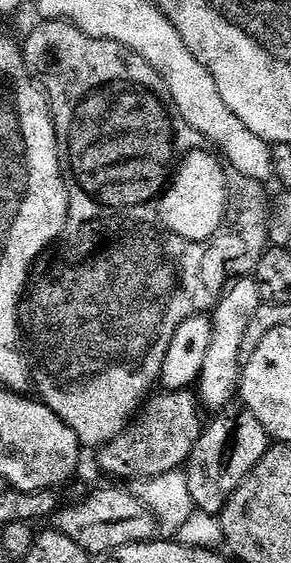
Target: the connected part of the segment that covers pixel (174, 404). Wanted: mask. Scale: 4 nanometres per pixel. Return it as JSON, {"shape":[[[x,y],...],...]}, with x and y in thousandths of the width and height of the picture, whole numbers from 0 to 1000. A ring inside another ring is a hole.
{"shape":[[[653,691],[557,694],[546,700],[546,705],[519,703],[491,718],[409,776],[333,799],[337,826],[371,845],[433,854],[419,858],[457,858],[622,835],[649,819],[701,760],[684,707]]]}

